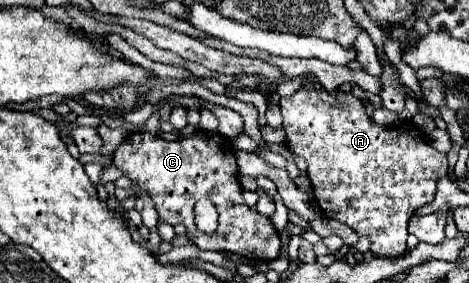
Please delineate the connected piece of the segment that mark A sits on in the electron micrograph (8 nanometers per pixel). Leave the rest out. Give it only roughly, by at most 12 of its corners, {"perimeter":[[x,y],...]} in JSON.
{"perimeter":[[307,77],[279,107],[321,213],[399,257],[449,173]]}

